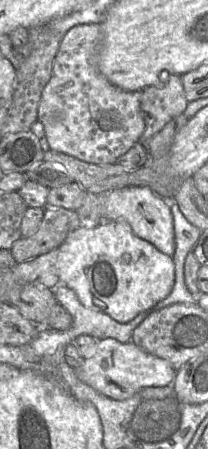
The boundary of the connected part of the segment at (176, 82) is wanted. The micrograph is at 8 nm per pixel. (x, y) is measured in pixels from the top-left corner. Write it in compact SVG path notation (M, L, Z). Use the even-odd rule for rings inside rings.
M160 74L164 87L148 86L142 90L141 110L145 122L139 142L145 148L148 141L170 120L183 114L188 100L185 95L181 75Z

